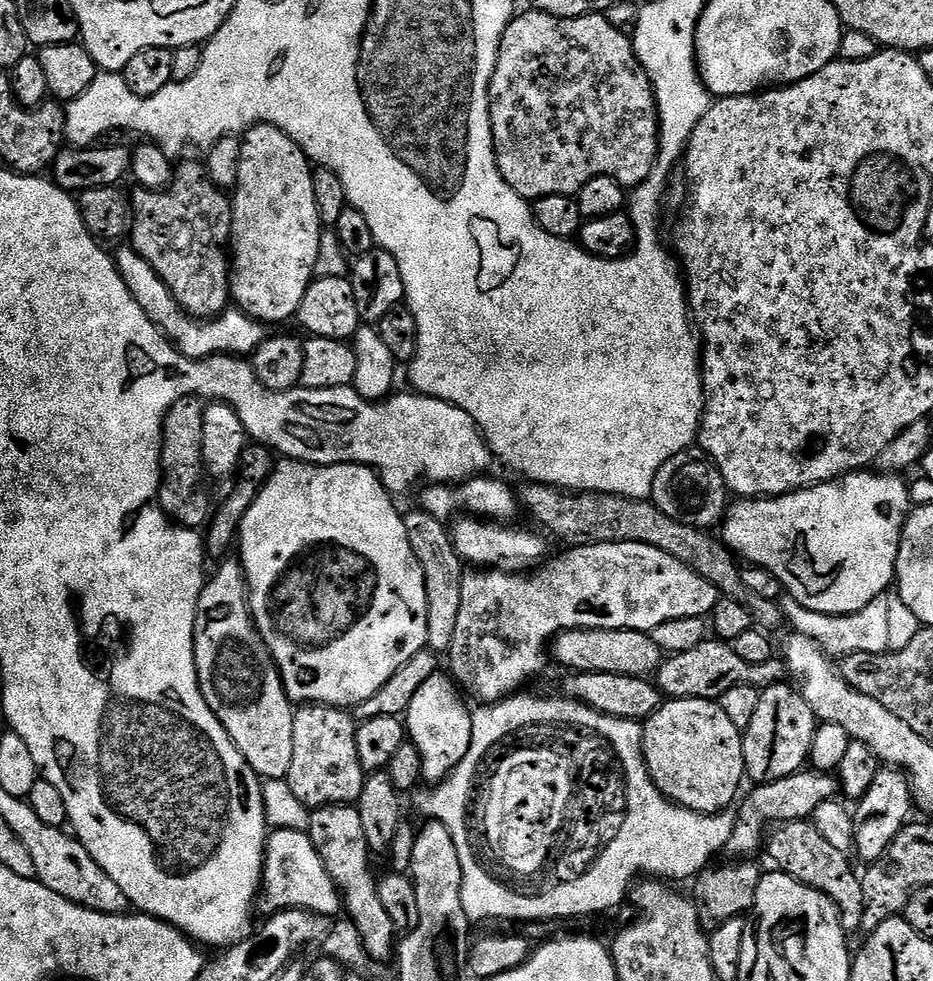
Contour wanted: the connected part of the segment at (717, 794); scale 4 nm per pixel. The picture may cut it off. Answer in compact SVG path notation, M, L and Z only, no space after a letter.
M669 699L643 721L642 727L646 766L665 798L686 810L709 814L737 803L740 783L746 780L744 737L717 701Z

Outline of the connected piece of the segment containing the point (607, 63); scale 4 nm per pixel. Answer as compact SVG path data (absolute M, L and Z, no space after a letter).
M527 11L521 16L520 13L513 15L506 26L506 34L502 34L502 42L498 50L496 69L488 87L492 141L496 147L496 165L502 178L518 195L529 202L541 200L550 194L576 196L590 181L599 176L614 178L628 190L635 190L641 184L651 181L652 171L654 173L657 171L660 154L660 111L656 108L656 95L650 78L640 64L639 58L636 57L633 37L625 29L611 25L604 14L562 18L545 12Z

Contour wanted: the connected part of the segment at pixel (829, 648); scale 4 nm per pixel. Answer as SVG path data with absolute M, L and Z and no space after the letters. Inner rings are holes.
M785 593L778 601L785 621L792 628L814 641L832 658L843 658L850 653L882 653L889 649L889 595L879 596L862 610L848 615L826 615L802 606L790 594Z

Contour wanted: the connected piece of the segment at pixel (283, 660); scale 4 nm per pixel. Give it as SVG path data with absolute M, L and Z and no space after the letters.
M284 458L275 465L258 498L254 498L250 510L246 510L246 518L242 518L238 537L238 559L244 567L244 580L248 583L248 609L252 611L252 621L266 642L272 660L278 666L286 694L297 705L326 704L329 708L355 709L356 705L366 702L370 694L382 690L389 678L401 666L408 664L414 654L425 651L428 642L426 582L418 558L410 546L410 538L406 538L401 509L396 509L392 503L393 497L379 475L362 464L304 464L301 460Z

